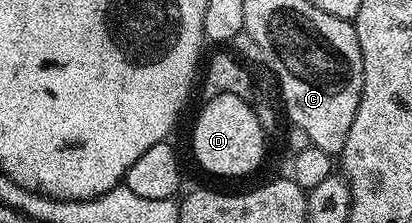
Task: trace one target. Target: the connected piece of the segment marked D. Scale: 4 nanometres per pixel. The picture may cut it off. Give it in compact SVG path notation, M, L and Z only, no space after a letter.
M220 94L205 101L202 113L194 124L194 156L206 172L214 176L246 176L262 164L262 155L266 152L266 136L262 133L262 124L256 113L250 109L250 100L242 100L236 94Z

